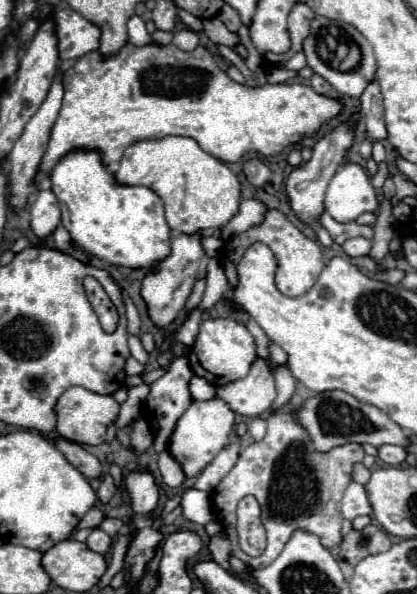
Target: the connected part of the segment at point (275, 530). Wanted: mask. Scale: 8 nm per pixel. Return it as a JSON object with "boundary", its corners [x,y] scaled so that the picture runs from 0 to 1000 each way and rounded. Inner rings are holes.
{"boundary":[[[693,694],[640,700],[635,737],[578,758],[559,791],[511,825],[520,875],[540,886],[540,896],[559,919],[559,936],[568,936],[612,960],[635,956],[640,949],[650,949],[650,943],[659,943],[659,936],[669,936],[707,889],[760,899],[779,923],[808,919],[818,912],[823,879],[818,838],[837,818],[832,811],[842,811],[847,785],[871,778],[871,768],[875,761],[861,747],[827,747],[823,754],[799,754],[784,764],[765,764],[746,754],[736,727],[717,721],[717,714]],[[592,832],[612,832],[612,838],[621,842],[631,859],[631,886],[640,892],[640,926],[616,939],[592,936],[573,923],[564,902],[564,855],[568,845]]]}

